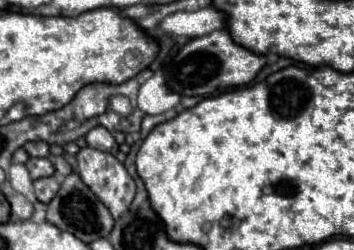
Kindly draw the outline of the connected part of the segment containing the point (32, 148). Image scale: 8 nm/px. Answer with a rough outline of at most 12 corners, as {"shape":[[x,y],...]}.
{"shape":[[27,142],[23,148],[29,156],[49,156],[45,142]]}

